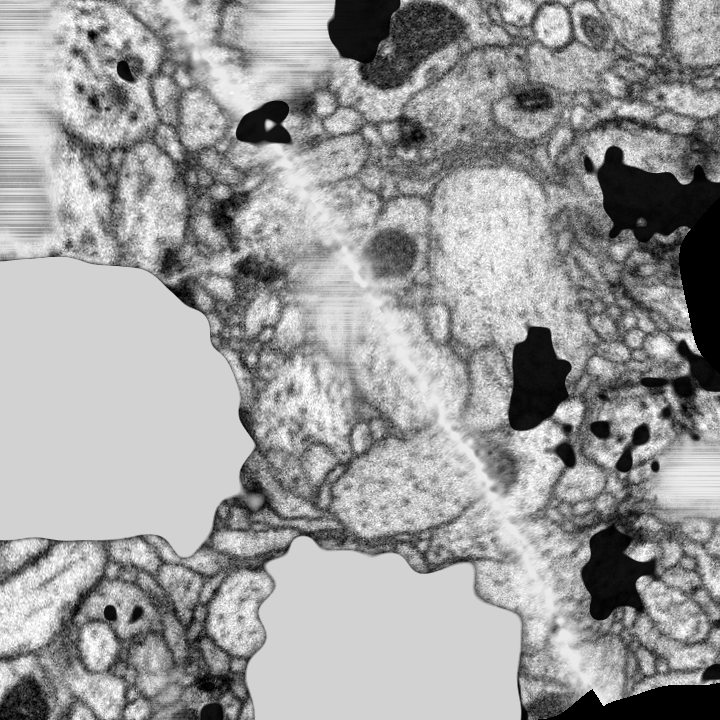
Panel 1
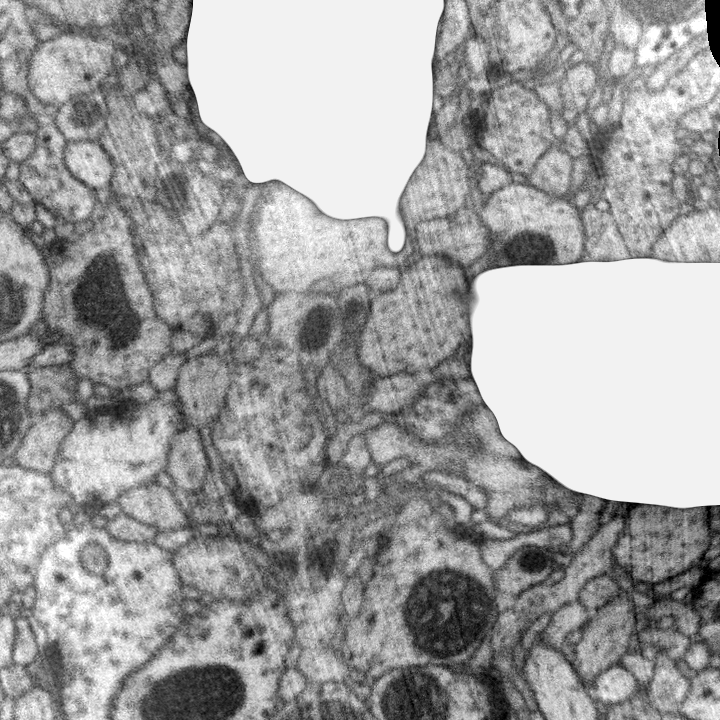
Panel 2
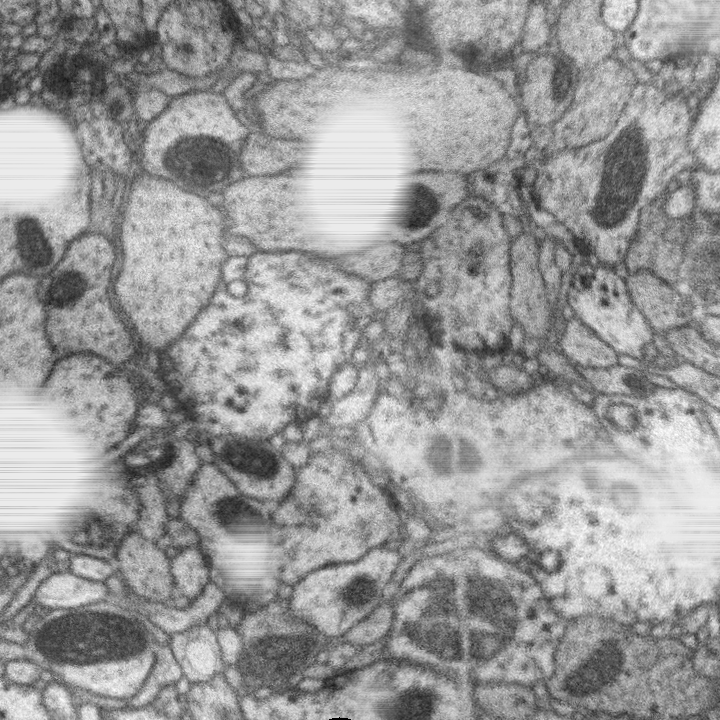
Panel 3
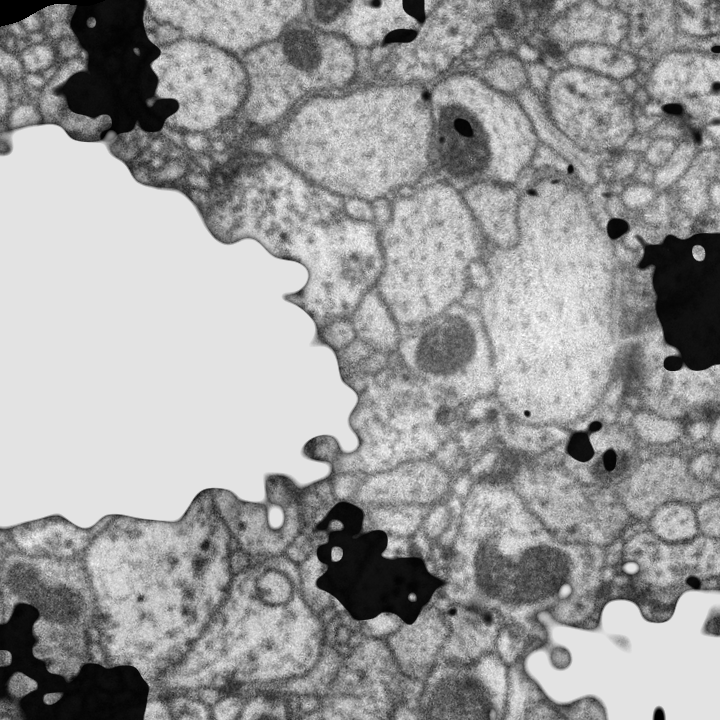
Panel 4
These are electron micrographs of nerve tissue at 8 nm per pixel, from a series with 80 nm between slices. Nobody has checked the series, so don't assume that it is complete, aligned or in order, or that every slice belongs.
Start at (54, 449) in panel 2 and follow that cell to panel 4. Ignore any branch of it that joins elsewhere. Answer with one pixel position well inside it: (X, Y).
(415, 649)

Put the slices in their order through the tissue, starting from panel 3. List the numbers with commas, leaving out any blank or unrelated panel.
3, 4, 1, 2

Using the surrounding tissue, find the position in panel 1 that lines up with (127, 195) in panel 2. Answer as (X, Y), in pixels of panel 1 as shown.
(531, 59)

